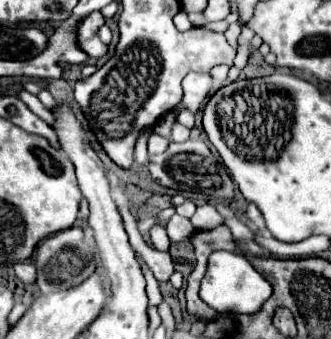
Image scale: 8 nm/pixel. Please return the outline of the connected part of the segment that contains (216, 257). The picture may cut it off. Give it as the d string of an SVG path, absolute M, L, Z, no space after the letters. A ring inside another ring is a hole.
M213 251L209 257L209 269L201 283L201 299L215 311L231 311L237 315L253 315L271 297L271 285L255 271L251 261L243 255L229 251Z

